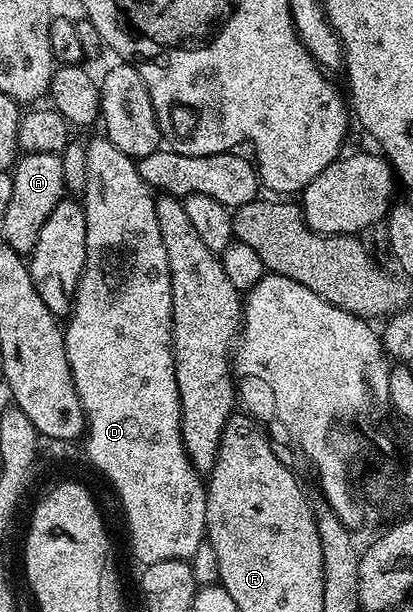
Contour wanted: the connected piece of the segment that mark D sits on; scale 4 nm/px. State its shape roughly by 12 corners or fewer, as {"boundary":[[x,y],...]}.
{"boundary":[[87,141],[63,325],[141,565],[191,561],[172,287],[137,161]]}

